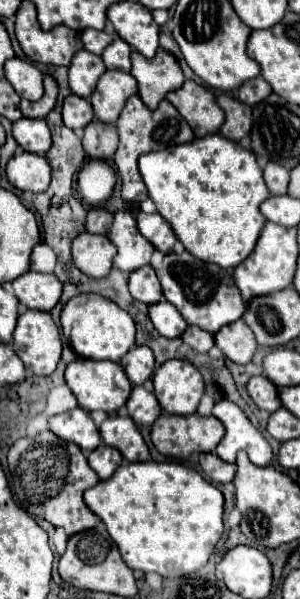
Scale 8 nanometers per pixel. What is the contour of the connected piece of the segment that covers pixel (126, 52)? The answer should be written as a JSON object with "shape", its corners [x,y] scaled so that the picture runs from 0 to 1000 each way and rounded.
{"shape":[[[387,63],[387,67],[340,87],[340,100],[347,100],[347,107],[353,107],[360,117],[433,120],[433,87],[440,87],[440,80],[433,80],[407,63]]]}

